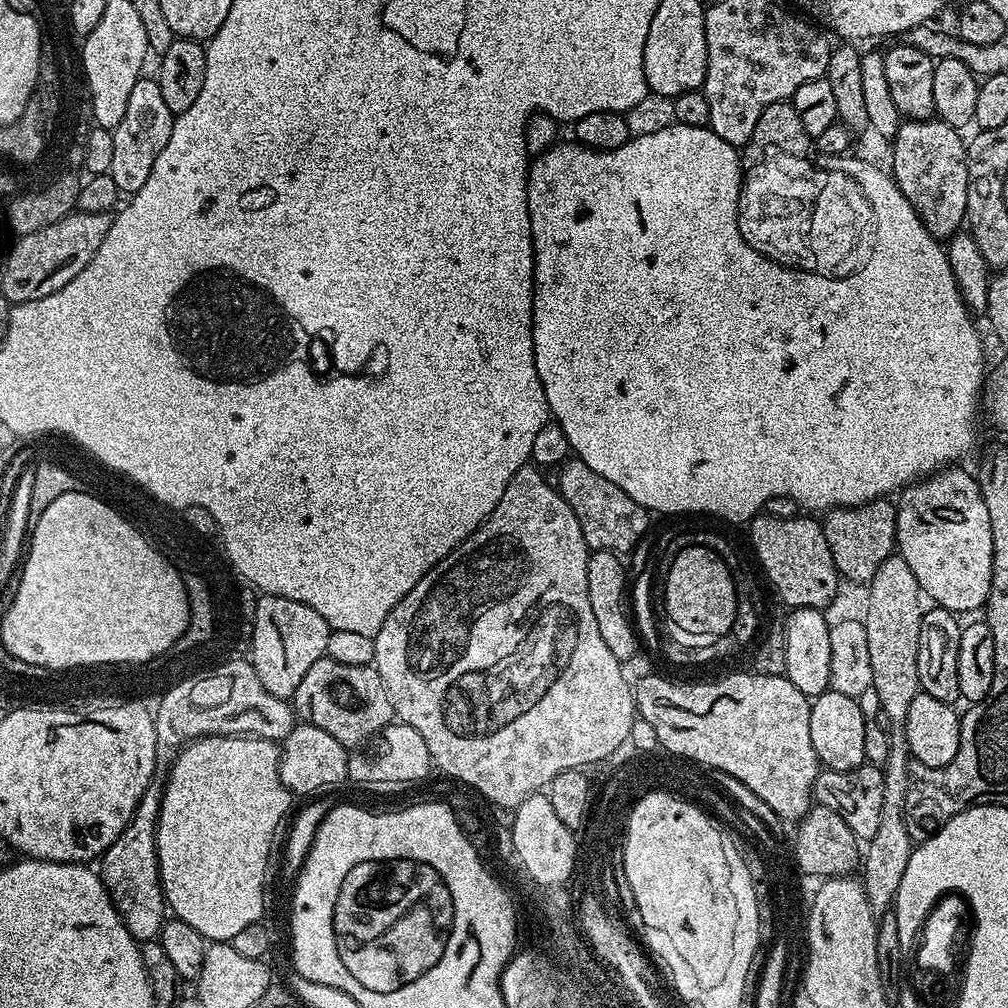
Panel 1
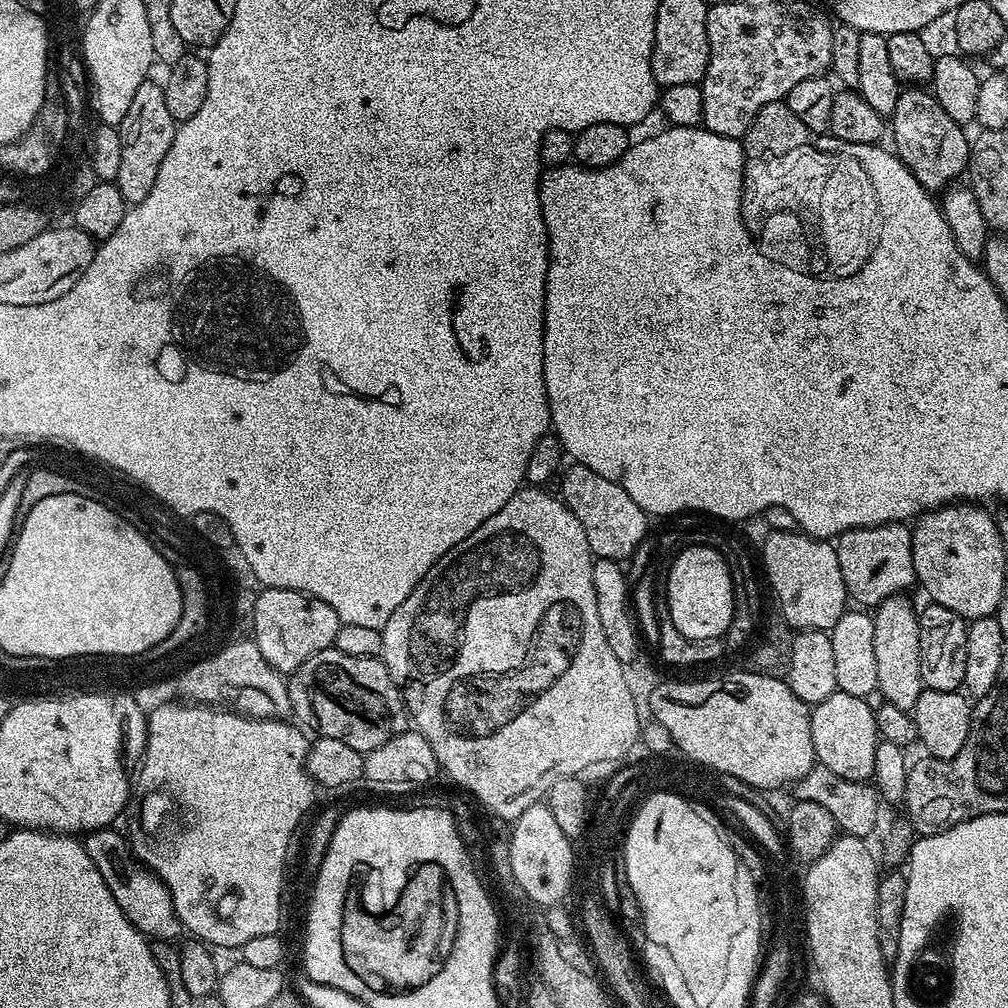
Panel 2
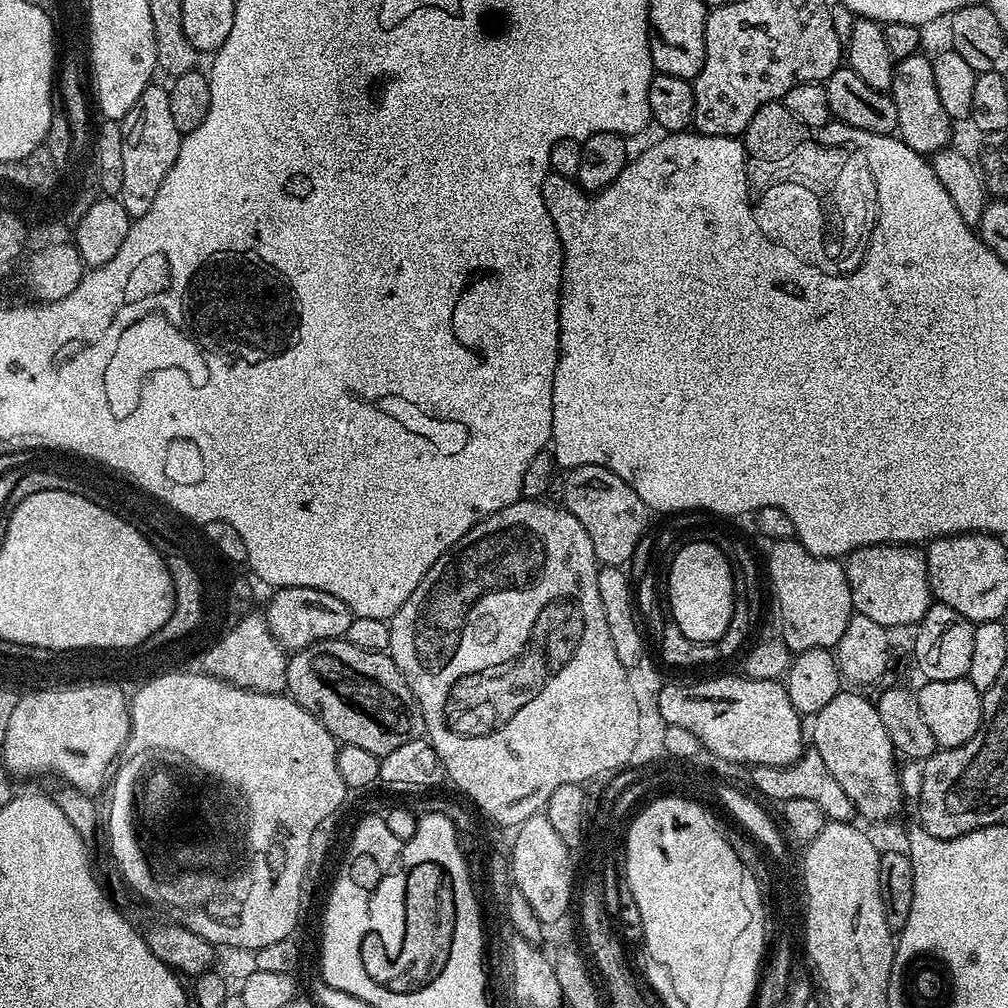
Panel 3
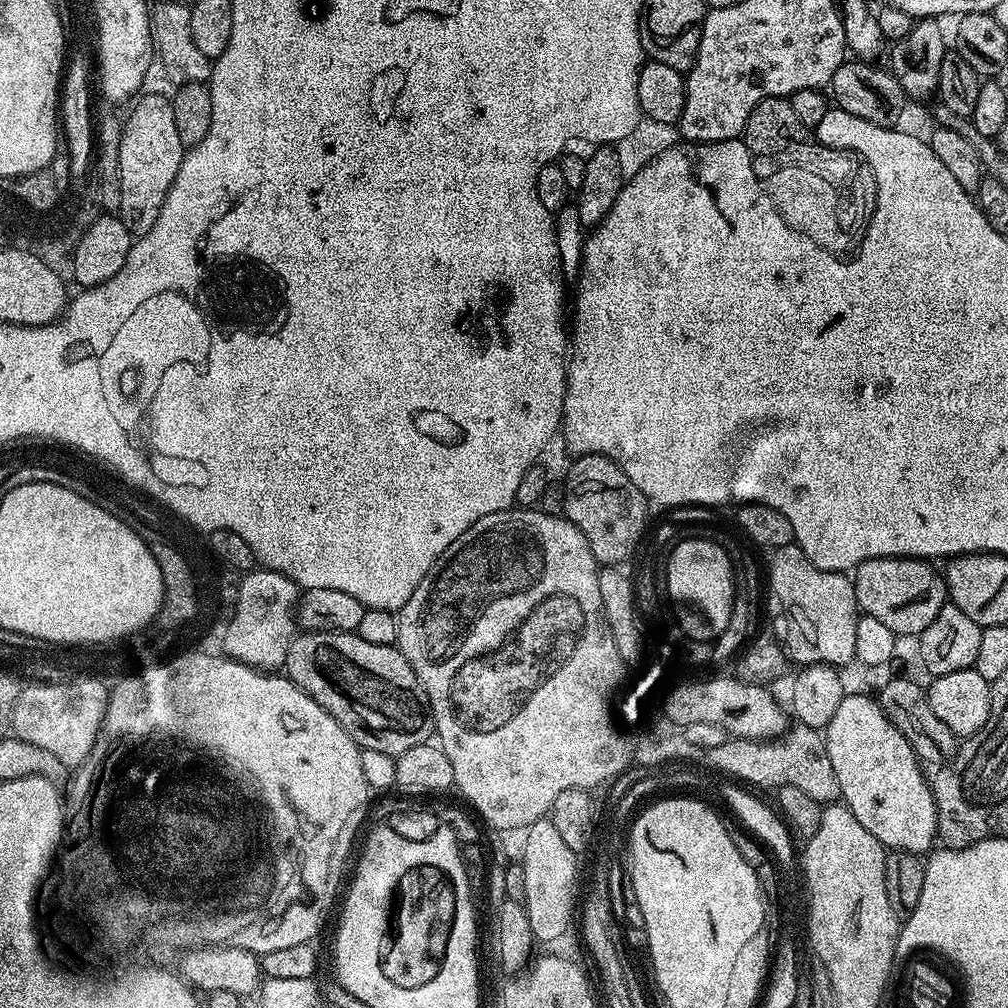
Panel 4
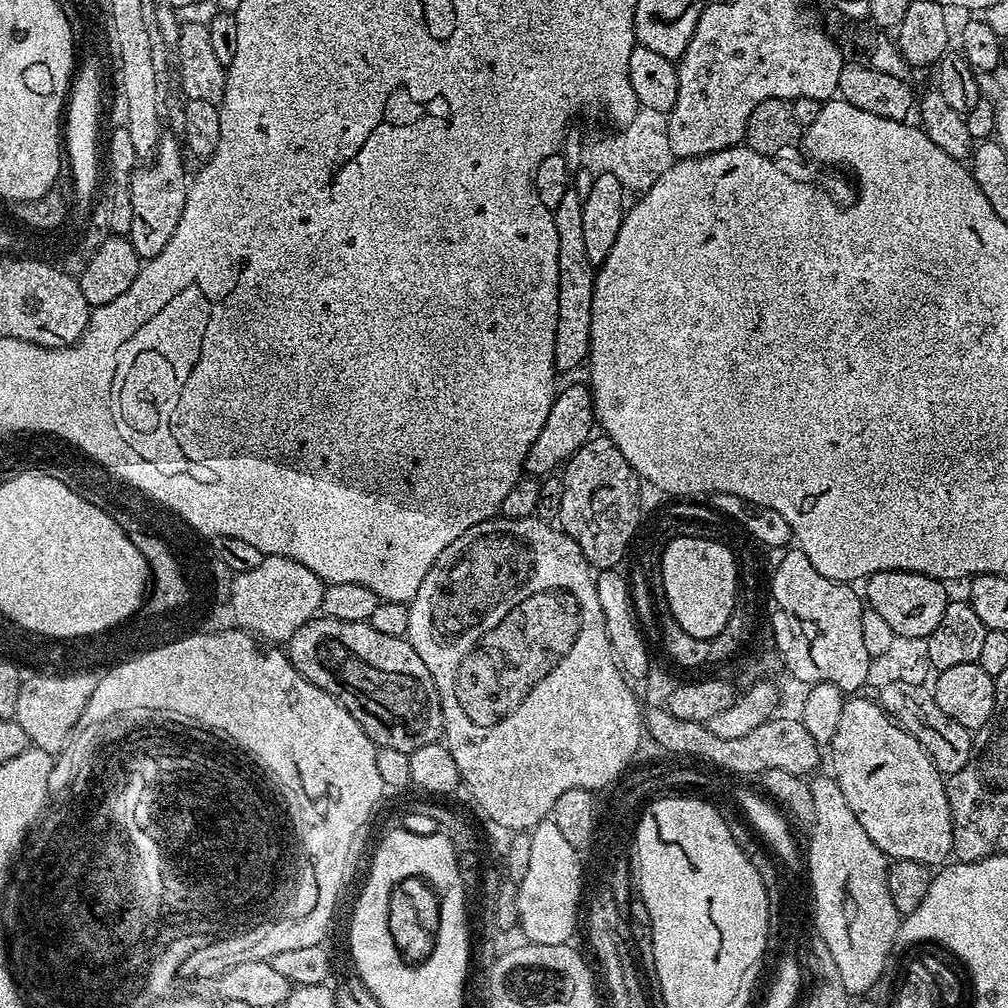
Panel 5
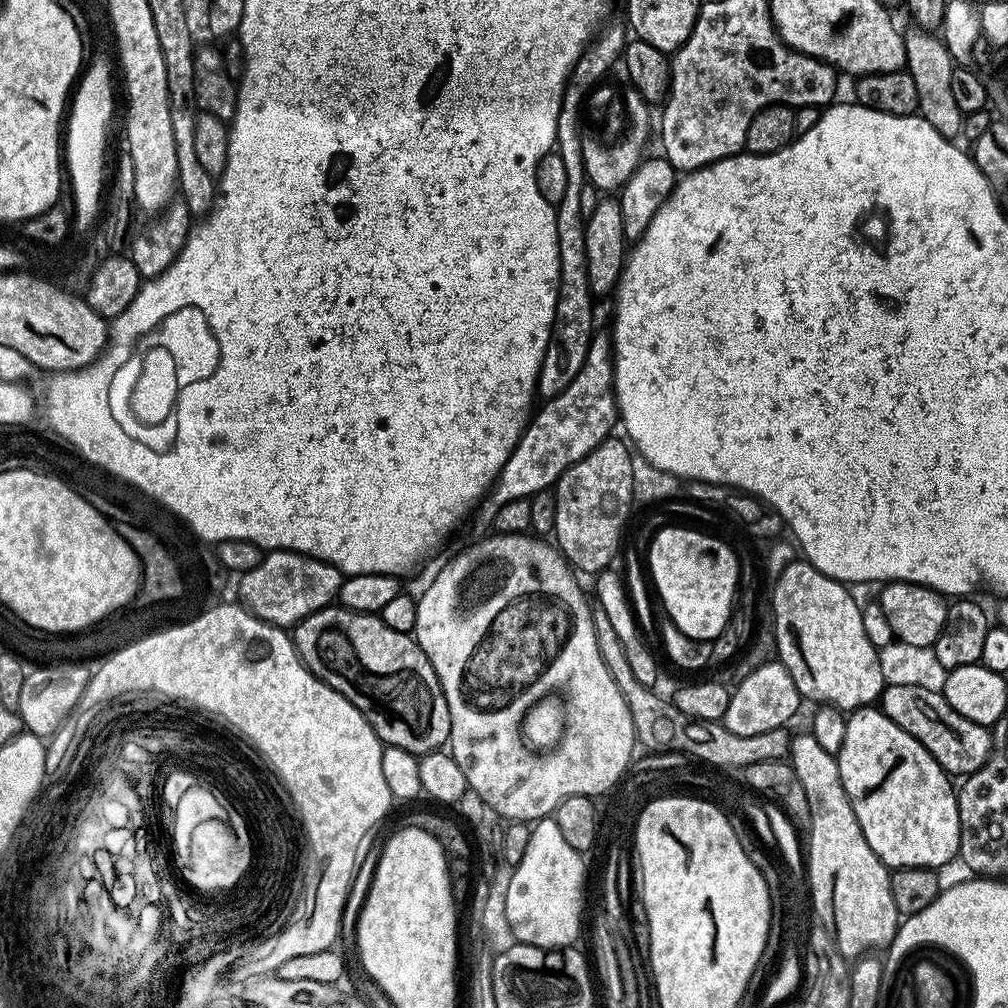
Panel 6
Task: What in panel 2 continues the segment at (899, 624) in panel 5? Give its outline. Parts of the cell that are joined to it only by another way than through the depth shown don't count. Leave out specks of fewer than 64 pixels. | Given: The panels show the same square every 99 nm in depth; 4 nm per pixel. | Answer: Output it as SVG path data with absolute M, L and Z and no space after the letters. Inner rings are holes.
M907 523L879 524L869 528L855 528L846 530L841 536L835 537L838 566L842 566L842 582L846 582L846 590L857 605L865 609L875 609L884 599L907 593L908 587L916 584L916 571L914 570L914 554L912 553L912 529Z

